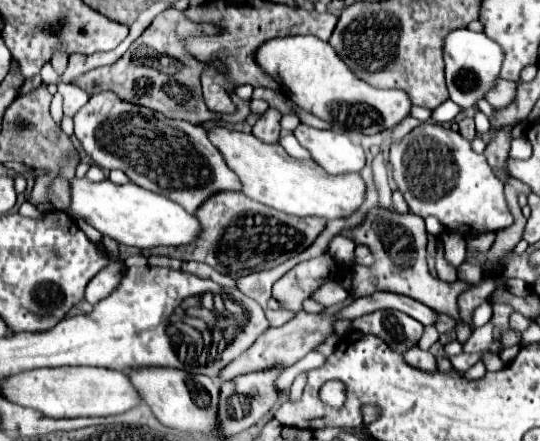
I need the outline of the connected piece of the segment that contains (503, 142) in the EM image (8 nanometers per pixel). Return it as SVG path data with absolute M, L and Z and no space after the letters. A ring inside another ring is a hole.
M507 124L503 126L495 136L493 140L487 144L485 148L485 158L491 166L499 166L499 168L505 168L505 160L509 156L509 146L511 146L511 128L513 124Z

